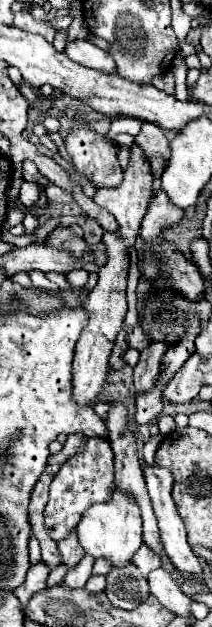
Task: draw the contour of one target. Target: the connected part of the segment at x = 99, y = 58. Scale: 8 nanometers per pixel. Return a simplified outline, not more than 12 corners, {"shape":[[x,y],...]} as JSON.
{"shape":[[67,41],[65,53],[89,69],[117,73],[113,57],[91,41]]}

